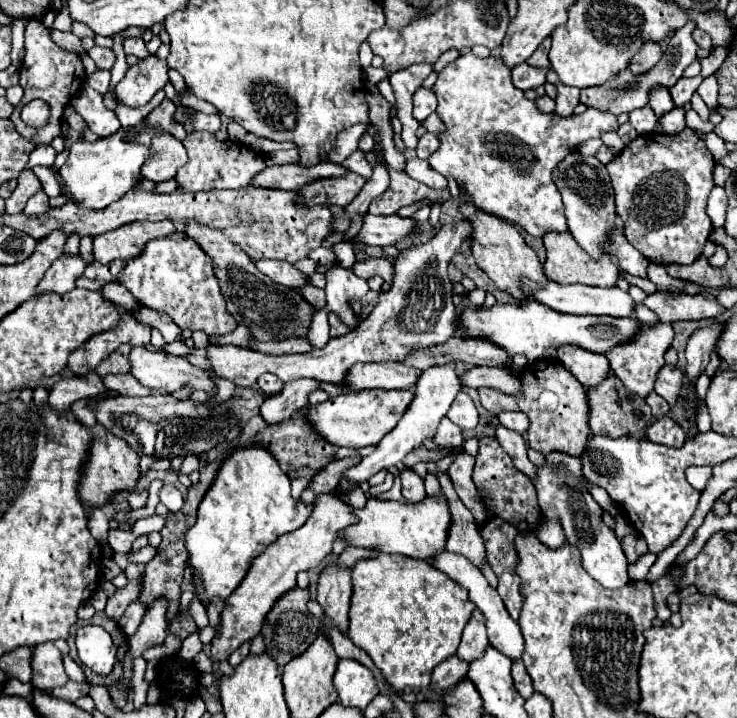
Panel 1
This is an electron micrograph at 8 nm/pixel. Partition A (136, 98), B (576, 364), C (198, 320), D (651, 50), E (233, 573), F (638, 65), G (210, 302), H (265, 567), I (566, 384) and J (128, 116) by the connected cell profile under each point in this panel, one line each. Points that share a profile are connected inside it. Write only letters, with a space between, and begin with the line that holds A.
A
B
C G
D F
E
H
I
J

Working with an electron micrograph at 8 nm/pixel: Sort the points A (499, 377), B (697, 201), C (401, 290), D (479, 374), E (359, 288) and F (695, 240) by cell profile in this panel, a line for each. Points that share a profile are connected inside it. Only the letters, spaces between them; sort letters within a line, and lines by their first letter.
A D
B F
C
E

